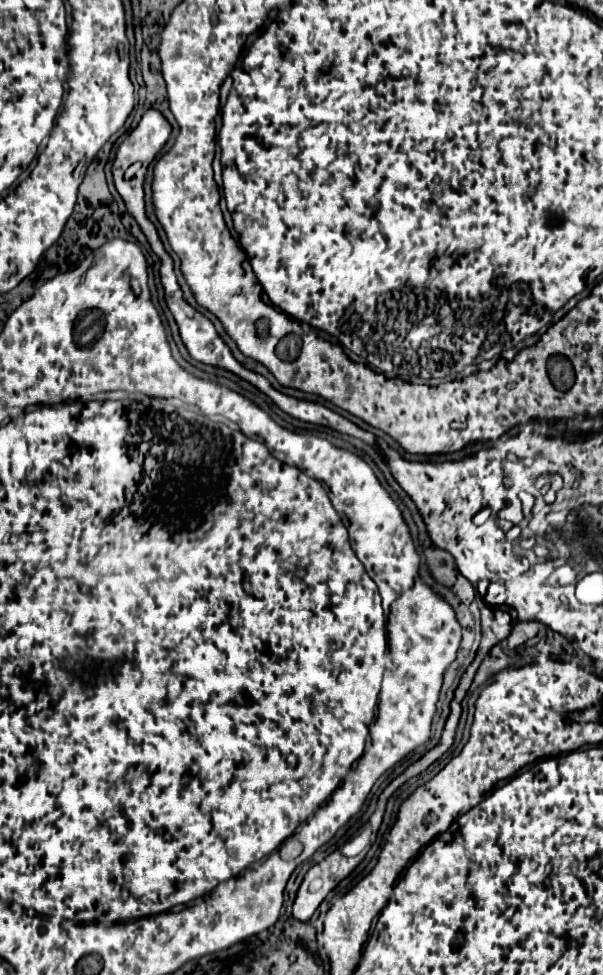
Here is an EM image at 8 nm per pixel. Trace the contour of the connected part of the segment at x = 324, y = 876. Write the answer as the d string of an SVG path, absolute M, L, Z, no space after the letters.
M332 852L326 856L320 864L312 866L296 894L296 900L292 904L292 914L300 922L308 922L314 910L320 906L320 902L328 896L330 890L338 886L340 880L344 880L364 858L364 852L354 858L344 858L340 852Z

